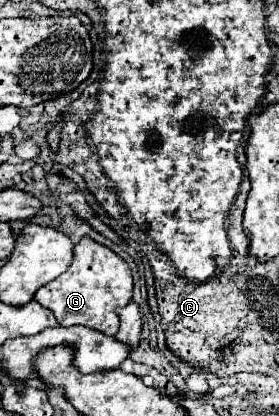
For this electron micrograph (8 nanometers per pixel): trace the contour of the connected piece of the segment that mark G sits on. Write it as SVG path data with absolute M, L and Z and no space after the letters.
M83 237L75 245L73 263L51 283L35 293L35 301L53 311L61 325L85 325L105 335L115 335L119 329L117 307L127 305L133 297L133 277L129 265L109 247Z

